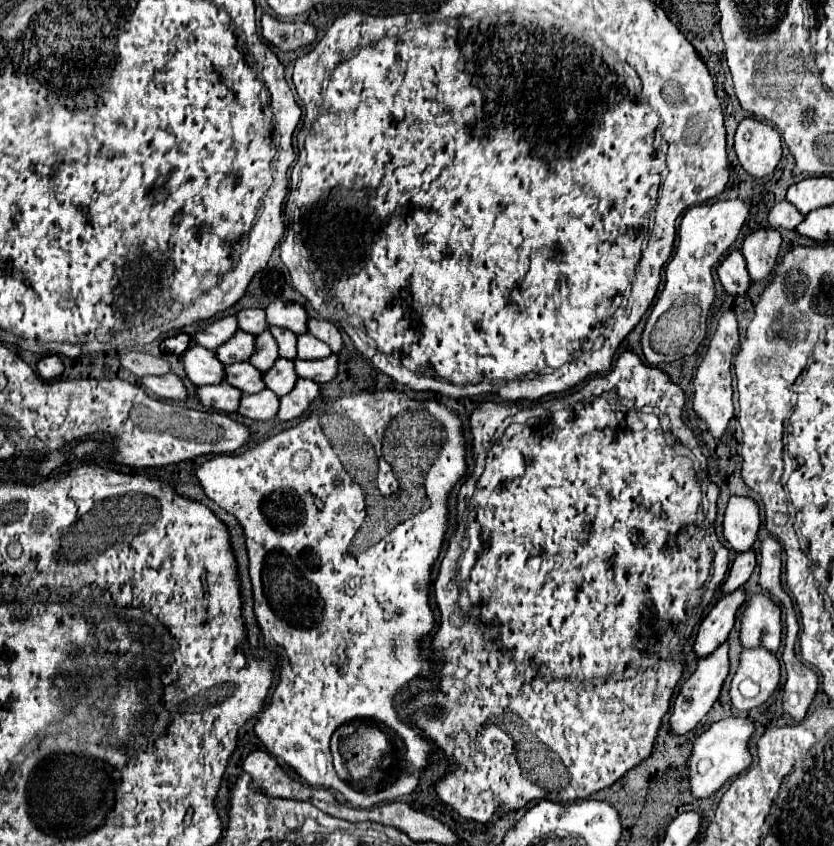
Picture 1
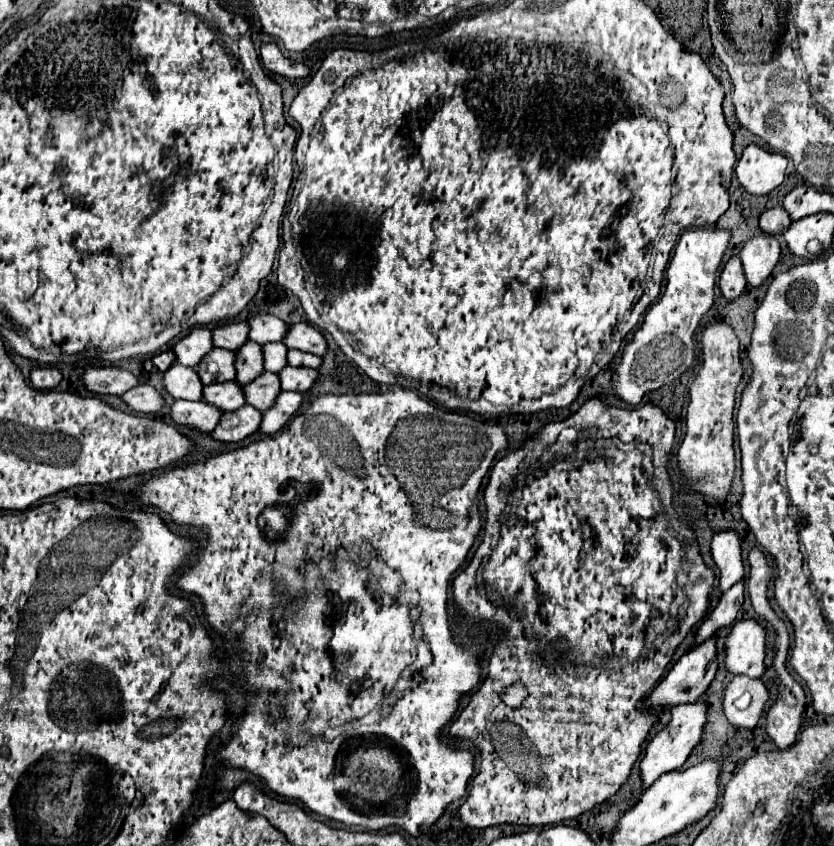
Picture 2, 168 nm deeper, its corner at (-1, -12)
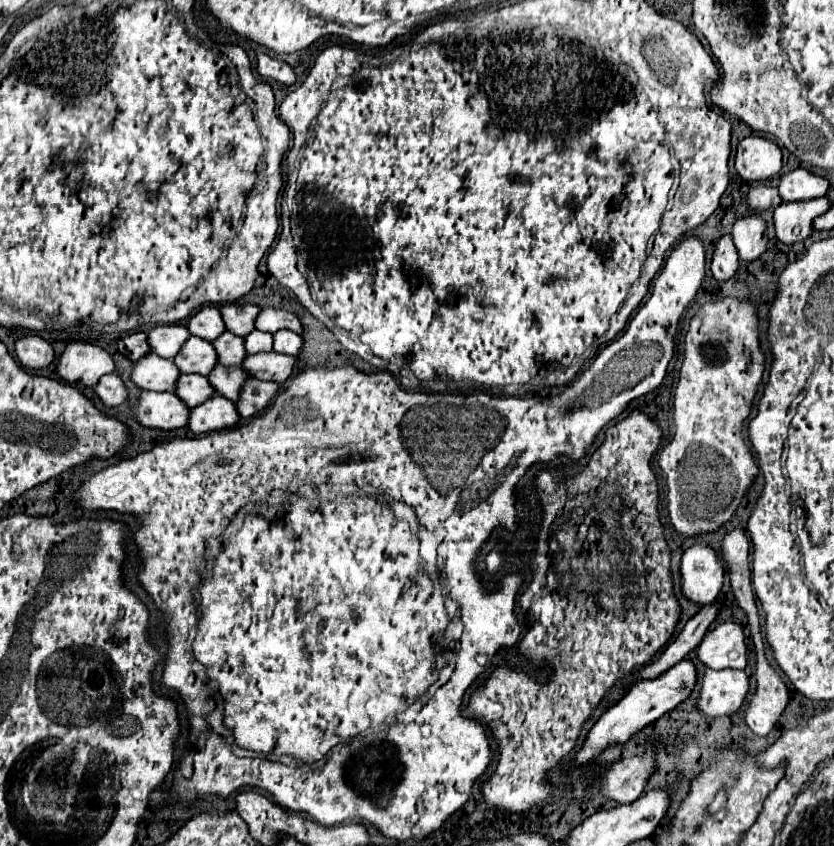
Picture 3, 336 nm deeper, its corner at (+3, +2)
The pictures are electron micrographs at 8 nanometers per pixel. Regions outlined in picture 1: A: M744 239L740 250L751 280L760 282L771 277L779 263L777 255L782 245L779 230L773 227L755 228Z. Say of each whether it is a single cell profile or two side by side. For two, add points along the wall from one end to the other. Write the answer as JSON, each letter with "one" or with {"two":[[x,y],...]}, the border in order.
{"A":"one"}

